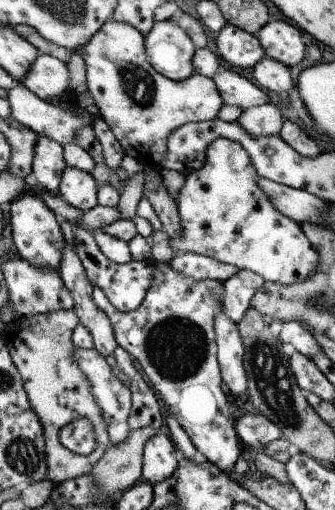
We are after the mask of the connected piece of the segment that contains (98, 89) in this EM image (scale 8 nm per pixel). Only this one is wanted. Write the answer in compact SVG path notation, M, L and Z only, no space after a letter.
M107 21L103 28L83 45L80 55L85 62L88 91L99 108L100 116L108 123L126 154L136 159L144 170L163 169L163 158L167 154L166 143L173 130L188 123L215 119L225 103L219 93L219 87L210 77L194 72L186 80L173 81L160 74L147 58L146 35L127 22Z

